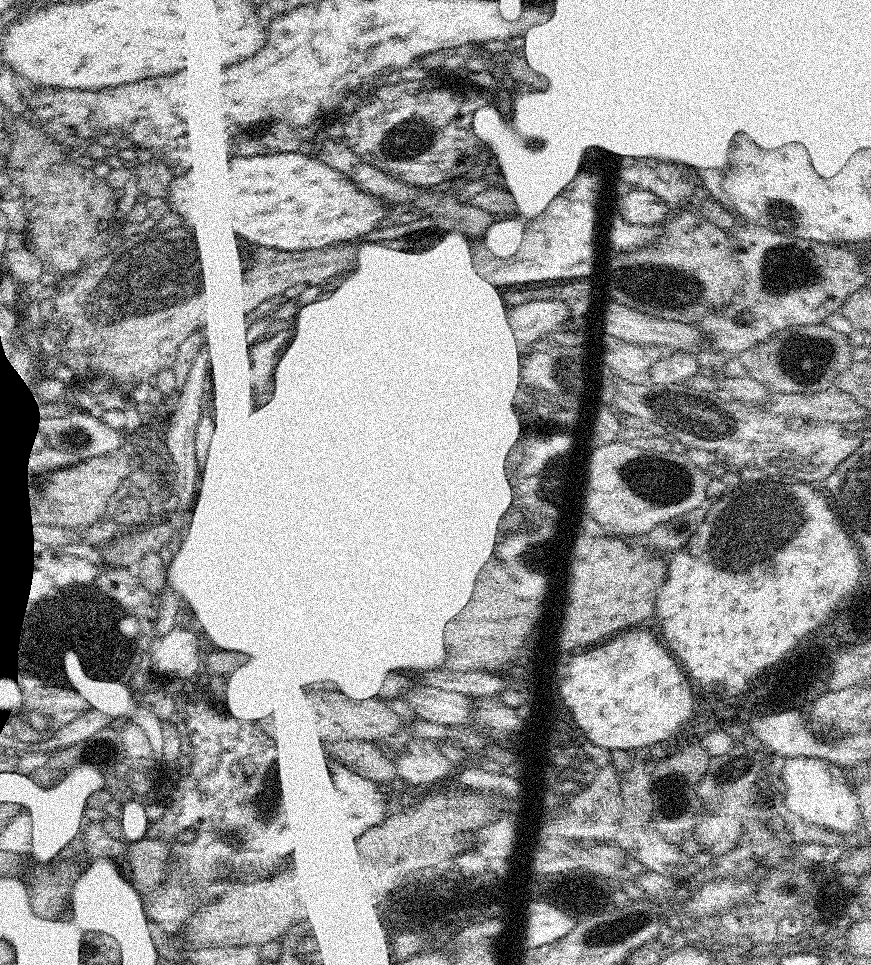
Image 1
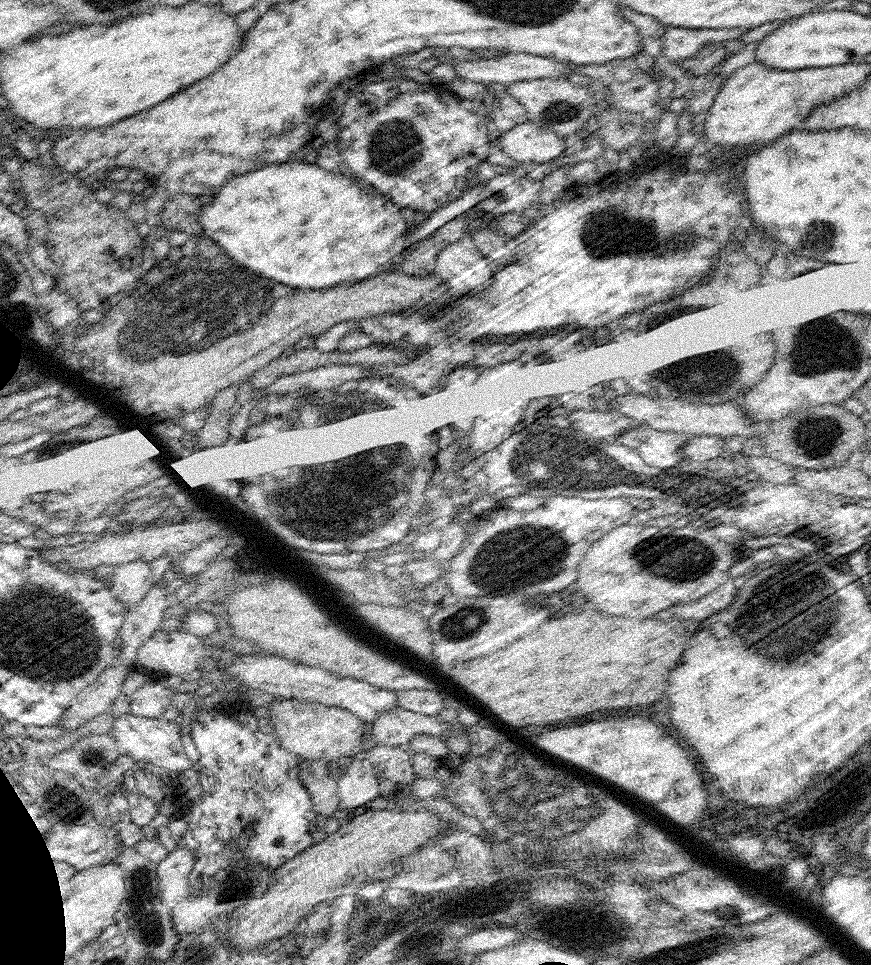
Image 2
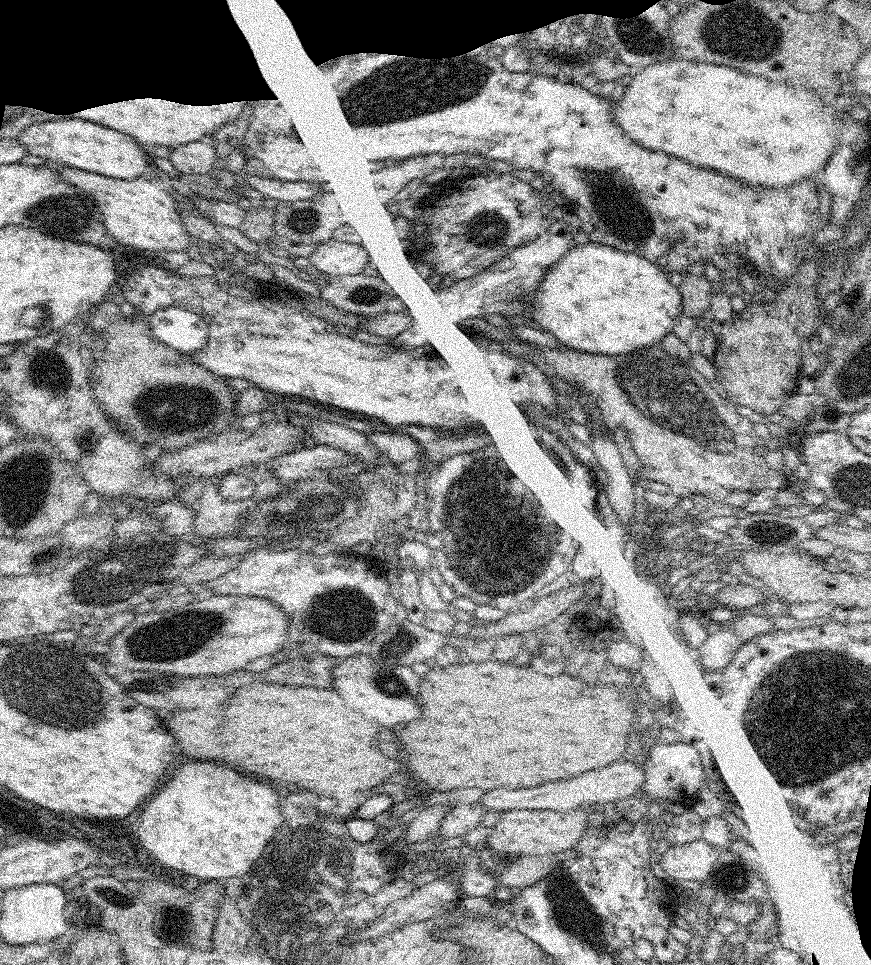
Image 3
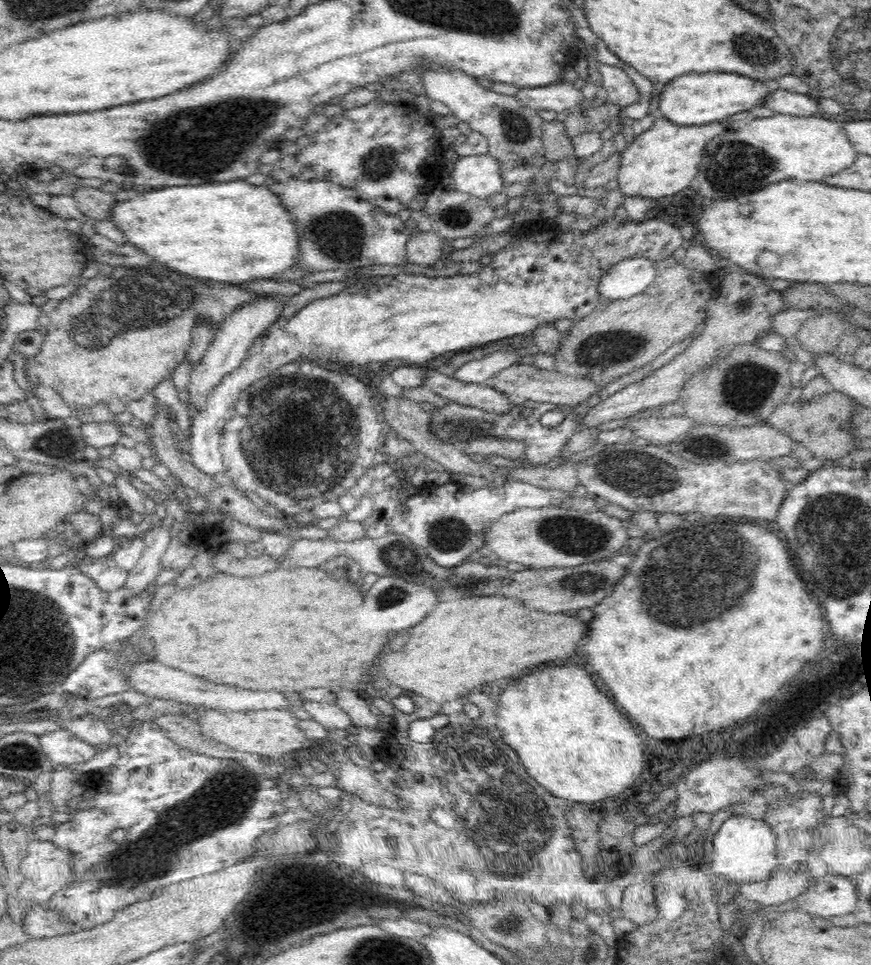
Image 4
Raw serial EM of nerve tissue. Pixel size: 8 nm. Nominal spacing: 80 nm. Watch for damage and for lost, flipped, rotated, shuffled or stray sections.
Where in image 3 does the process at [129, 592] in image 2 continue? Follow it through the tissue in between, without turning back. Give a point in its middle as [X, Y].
[717, 651]

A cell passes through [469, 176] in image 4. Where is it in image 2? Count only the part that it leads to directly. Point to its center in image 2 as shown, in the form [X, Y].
[528, 144]

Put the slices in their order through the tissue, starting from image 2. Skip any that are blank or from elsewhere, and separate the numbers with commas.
2, 1, 3, 4

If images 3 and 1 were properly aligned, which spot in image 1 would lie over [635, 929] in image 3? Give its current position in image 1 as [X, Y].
[195, 816]

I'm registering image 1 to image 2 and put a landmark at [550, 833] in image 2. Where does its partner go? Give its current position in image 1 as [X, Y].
[551, 797]

